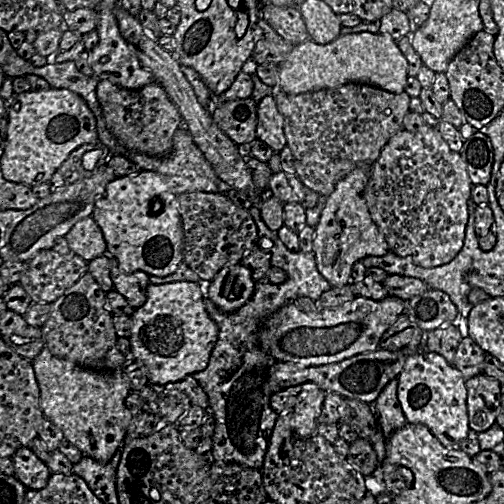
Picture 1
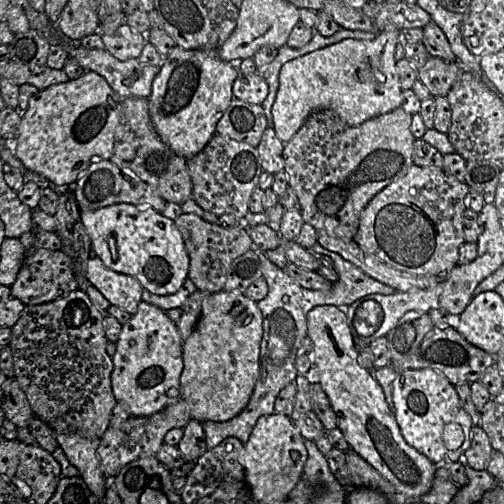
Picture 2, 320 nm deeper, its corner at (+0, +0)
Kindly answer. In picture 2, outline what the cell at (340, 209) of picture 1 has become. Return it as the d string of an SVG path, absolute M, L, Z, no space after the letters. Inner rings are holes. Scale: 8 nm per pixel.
M319 305L312 308L307 313L307 334L314 346L313 366L319 370L320 384L337 416L338 428L350 447L385 477L398 494L409 502L419 501L420 497L431 489L437 466L405 441L380 384L372 372L359 364L358 349L348 327L346 309L334 305Z

